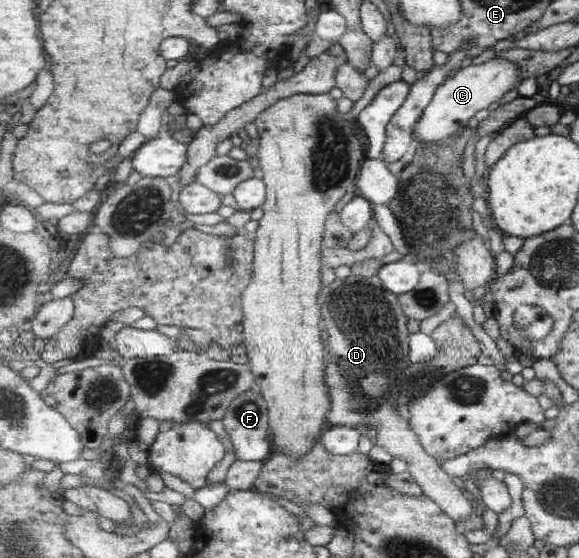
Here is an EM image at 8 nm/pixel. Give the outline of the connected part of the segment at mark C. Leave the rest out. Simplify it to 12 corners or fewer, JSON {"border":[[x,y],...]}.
{"border":[[503,57],[450,76],[417,122],[417,145],[468,131],[521,82]]}

